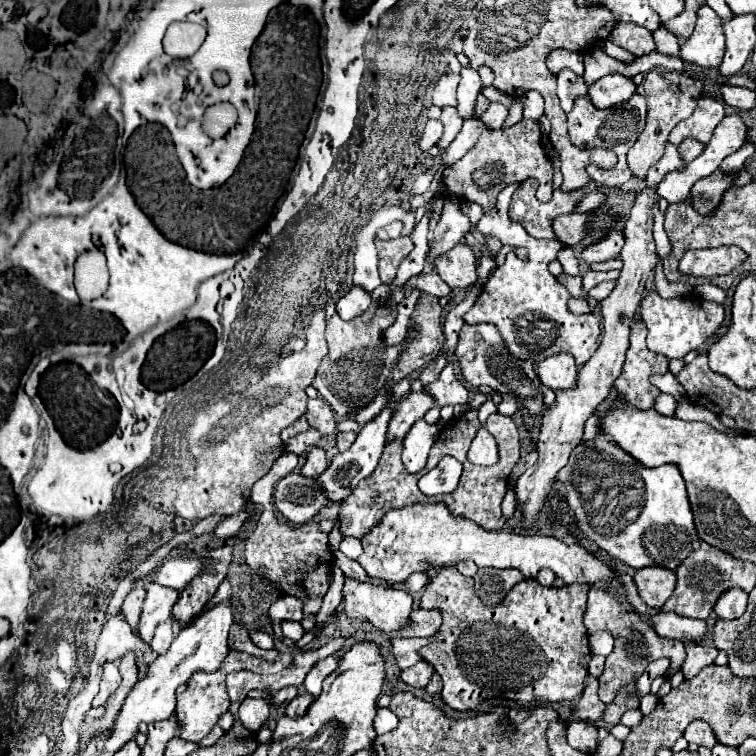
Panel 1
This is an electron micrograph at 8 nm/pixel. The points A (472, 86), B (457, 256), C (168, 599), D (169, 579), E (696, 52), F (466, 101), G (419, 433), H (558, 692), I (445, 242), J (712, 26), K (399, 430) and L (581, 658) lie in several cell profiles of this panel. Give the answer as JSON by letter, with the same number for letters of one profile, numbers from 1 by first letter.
{"A":1,"B":2,"C":3,"D":4,"E":5,"F":1,"G":6,"H":7,"I":8,"J":5,"K":9,"L":7}

